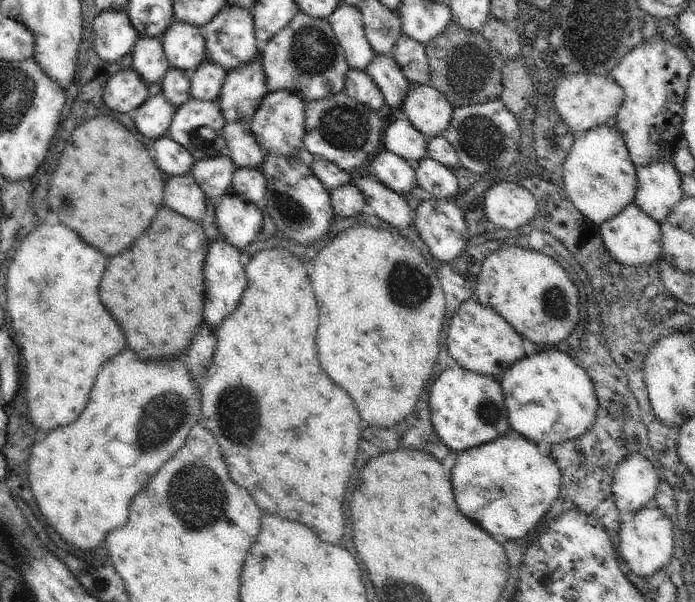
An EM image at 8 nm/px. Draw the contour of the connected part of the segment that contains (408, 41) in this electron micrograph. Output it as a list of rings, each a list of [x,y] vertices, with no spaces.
[[[402,33],[393,55],[400,71],[411,84],[428,85],[431,69],[425,45]]]

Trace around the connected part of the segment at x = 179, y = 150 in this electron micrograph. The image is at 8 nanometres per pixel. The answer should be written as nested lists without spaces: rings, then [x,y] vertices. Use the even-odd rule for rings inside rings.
[[[168,135],[158,138],[152,146],[154,146],[156,164],[170,178],[187,176],[196,165],[192,154]]]

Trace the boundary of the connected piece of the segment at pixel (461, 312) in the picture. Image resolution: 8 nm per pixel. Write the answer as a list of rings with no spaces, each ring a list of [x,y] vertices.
[[[471,298],[456,310],[456,315],[443,335],[442,342],[456,365],[476,374],[500,379],[514,362],[526,356],[523,338],[524,336],[516,333],[516,330],[492,308],[480,305]]]

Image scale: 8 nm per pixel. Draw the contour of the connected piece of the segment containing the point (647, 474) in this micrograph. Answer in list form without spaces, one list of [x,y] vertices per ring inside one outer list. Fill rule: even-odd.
[[[626,454],[628,458],[624,458],[616,472],[614,472],[614,480],[612,484],[612,494],[614,495],[616,506],[620,510],[623,517],[636,514],[640,508],[646,508],[654,505],[656,492],[658,492],[658,470],[646,457],[640,458],[640,454]]]

